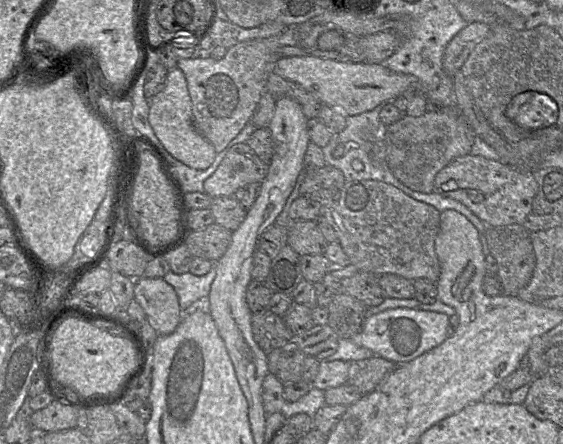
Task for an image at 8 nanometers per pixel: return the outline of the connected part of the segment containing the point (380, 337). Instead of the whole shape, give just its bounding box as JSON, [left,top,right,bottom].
[353,308,449,365]

